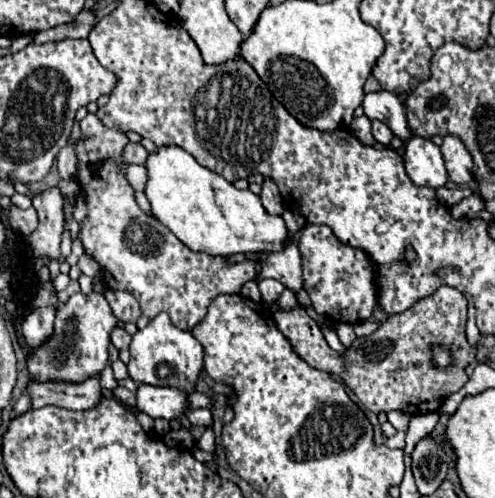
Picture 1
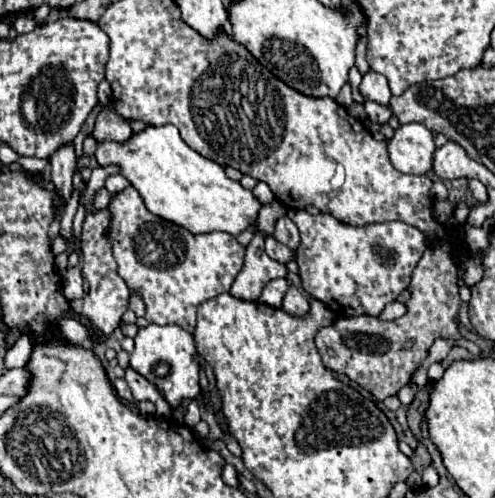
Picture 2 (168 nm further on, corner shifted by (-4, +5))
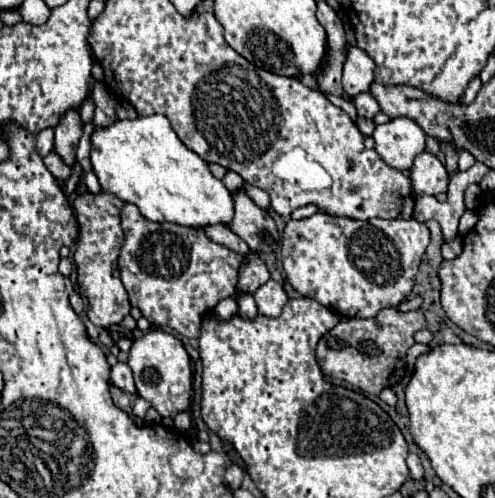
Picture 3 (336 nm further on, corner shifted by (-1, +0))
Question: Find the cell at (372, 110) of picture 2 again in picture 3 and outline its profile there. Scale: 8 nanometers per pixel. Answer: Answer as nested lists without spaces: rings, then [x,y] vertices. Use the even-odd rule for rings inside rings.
[[[369,93],[357,95],[357,99],[355,99],[353,103],[355,103],[355,107],[357,107],[357,115],[359,115],[359,117],[373,119],[373,117],[381,111],[379,103],[377,103],[377,101],[373,99],[373,95],[369,95]]]

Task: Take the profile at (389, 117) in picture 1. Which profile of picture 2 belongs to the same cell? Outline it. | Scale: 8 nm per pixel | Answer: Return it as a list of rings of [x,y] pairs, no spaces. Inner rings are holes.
[[[368,70],[368,74],[362,76],[358,90],[364,96],[364,100],[374,100],[374,102],[380,102],[384,106],[388,106],[390,96],[392,96],[390,88],[388,88],[388,80],[384,78],[384,74],[378,74],[374,70]]]

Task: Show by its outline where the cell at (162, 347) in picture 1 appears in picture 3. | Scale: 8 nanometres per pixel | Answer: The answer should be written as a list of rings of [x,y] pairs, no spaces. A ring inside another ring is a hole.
[[[153,329],[133,341],[127,363],[133,371],[139,397],[149,401],[161,417],[173,419],[177,413],[189,410],[193,394],[193,368],[189,353],[179,337],[163,329]]]

